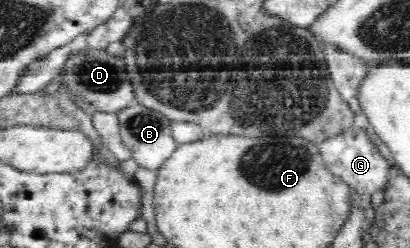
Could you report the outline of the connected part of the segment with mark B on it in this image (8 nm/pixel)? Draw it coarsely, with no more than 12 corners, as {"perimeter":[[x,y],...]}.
{"perimeter":[[133,102],[116,112],[140,168],[158,172],[179,146],[171,119]]}

